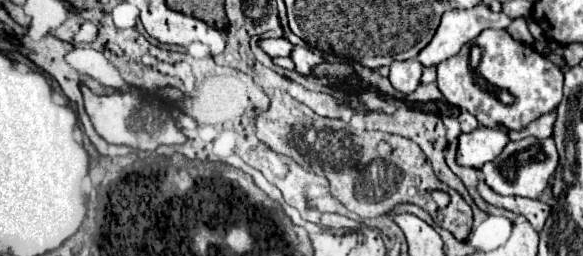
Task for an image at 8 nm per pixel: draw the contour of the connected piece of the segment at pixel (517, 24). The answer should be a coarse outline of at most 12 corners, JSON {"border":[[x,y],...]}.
{"border":[[512,20],[510,34],[528,46],[534,42],[526,20]]}

